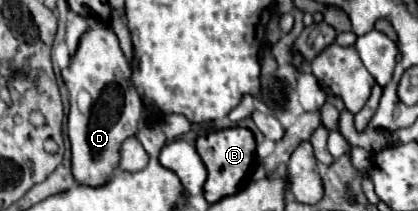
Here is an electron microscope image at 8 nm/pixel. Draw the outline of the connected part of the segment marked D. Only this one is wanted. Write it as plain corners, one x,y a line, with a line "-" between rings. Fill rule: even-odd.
99,22
85,32
75,56
71,56
71,66
63,70
63,80
69,88
71,102
69,140
75,182
91,188
105,186
119,168
121,144
129,136
135,136
143,122
143,102
131,82
131,66
125,60
119,40
109,26
-
81,90
89,92
91,96
91,106
87,112
81,112
77,106
77,96

